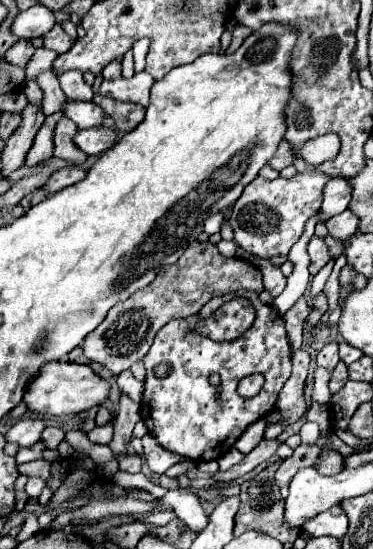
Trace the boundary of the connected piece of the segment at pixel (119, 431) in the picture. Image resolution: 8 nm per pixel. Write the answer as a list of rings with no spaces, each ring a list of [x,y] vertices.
[[[126,393],[120,395],[120,409],[114,417],[114,439],[110,441],[110,449],[114,455],[126,453],[126,443],[132,437],[134,425],[140,421],[140,405],[136,405]]]

